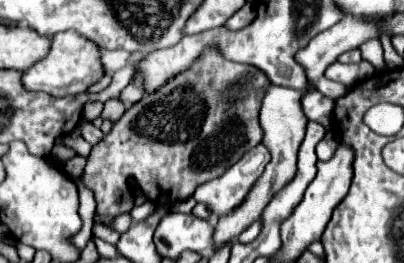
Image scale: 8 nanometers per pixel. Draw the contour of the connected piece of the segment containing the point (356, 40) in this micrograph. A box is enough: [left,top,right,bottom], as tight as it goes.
[296,18,380,100]

